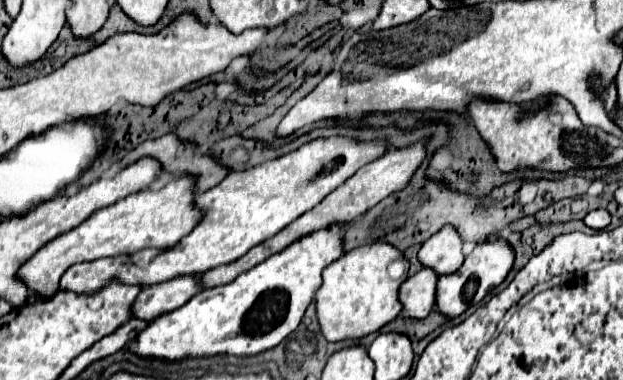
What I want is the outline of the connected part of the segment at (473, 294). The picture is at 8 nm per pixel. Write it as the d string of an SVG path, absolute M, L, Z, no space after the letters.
M499 236L495 240L487 240L483 244L477 244L457 272L453 272L449 276L439 276L439 282L437 282L437 308L439 308L439 312L443 312L449 318L455 318L461 312L465 312L471 304L481 302L495 286L499 286L505 280L513 262L515 262L515 250L505 238Z

